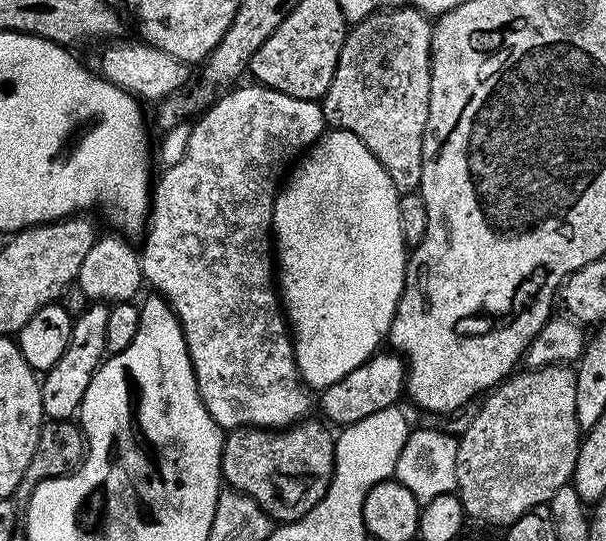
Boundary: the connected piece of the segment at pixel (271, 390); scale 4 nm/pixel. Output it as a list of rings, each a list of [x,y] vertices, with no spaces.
[[[239,84],[228,89],[226,93],[216,97],[202,111],[203,119],[192,128],[191,134],[186,135],[185,156],[181,156],[181,160],[177,160],[177,164],[166,167],[160,178],[158,175],[151,196],[149,221],[146,223],[145,233],[142,235],[144,238],[139,263],[143,269],[146,285],[152,286],[155,289],[152,291],[157,292],[158,297],[165,299],[171,305],[172,312],[181,324],[187,351],[193,364],[199,395],[209,416],[213,416],[213,420],[217,420],[217,424],[223,427],[224,431],[236,430],[238,426],[258,426],[274,432],[280,428],[294,426],[296,422],[306,419],[310,415],[307,413],[311,410],[311,402],[313,406],[313,394],[307,383],[299,376],[299,369],[295,363],[293,338],[289,333],[284,311],[281,309],[281,299],[277,293],[276,283],[273,281],[273,231],[271,228],[273,208],[275,207],[276,193],[292,165],[291,157],[299,153],[302,155],[304,151],[314,146],[325,133],[325,123],[323,108],[319,102],[297,100],[293,96],[285,96],[285,92],[270,90],[268,86],[243,85]]]

